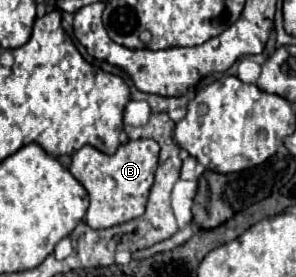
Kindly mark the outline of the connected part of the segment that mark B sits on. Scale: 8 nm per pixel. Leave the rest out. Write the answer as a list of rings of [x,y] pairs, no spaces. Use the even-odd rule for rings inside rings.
[[[153,139],[127,141],[113,155],[101,153],[91,145],[85,145],[79,151],[75,151],[69,171],[87,189],[91,201],[85,215],[85,223],[93,229],[107,229],[141,217],[145,213],[145,203],[155,179],[157,157],[159,143]]]

